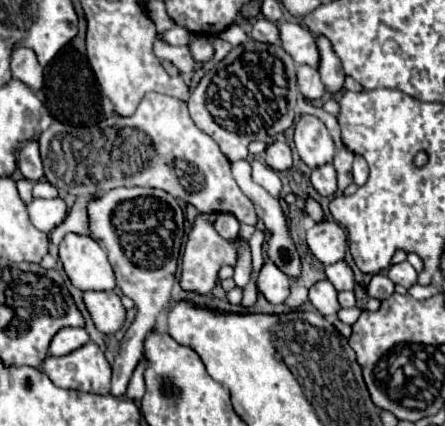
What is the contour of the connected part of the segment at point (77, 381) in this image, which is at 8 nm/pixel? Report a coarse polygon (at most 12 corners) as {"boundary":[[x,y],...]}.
{"boundary":[[95,342],[41,370],[59,388],[109,394],[111,364]]}

